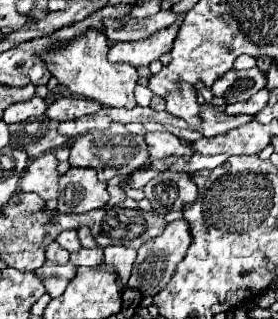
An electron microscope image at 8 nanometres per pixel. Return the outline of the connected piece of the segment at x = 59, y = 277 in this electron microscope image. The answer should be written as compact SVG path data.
M45 261L35 271L35 275L43 277L43 283L47 287L47 293L51 297L59 297L59 295L63 295L63 291L69 285L69 281L75 277L75 267L71 263L67 263L67 265L55 265L55 263Z

